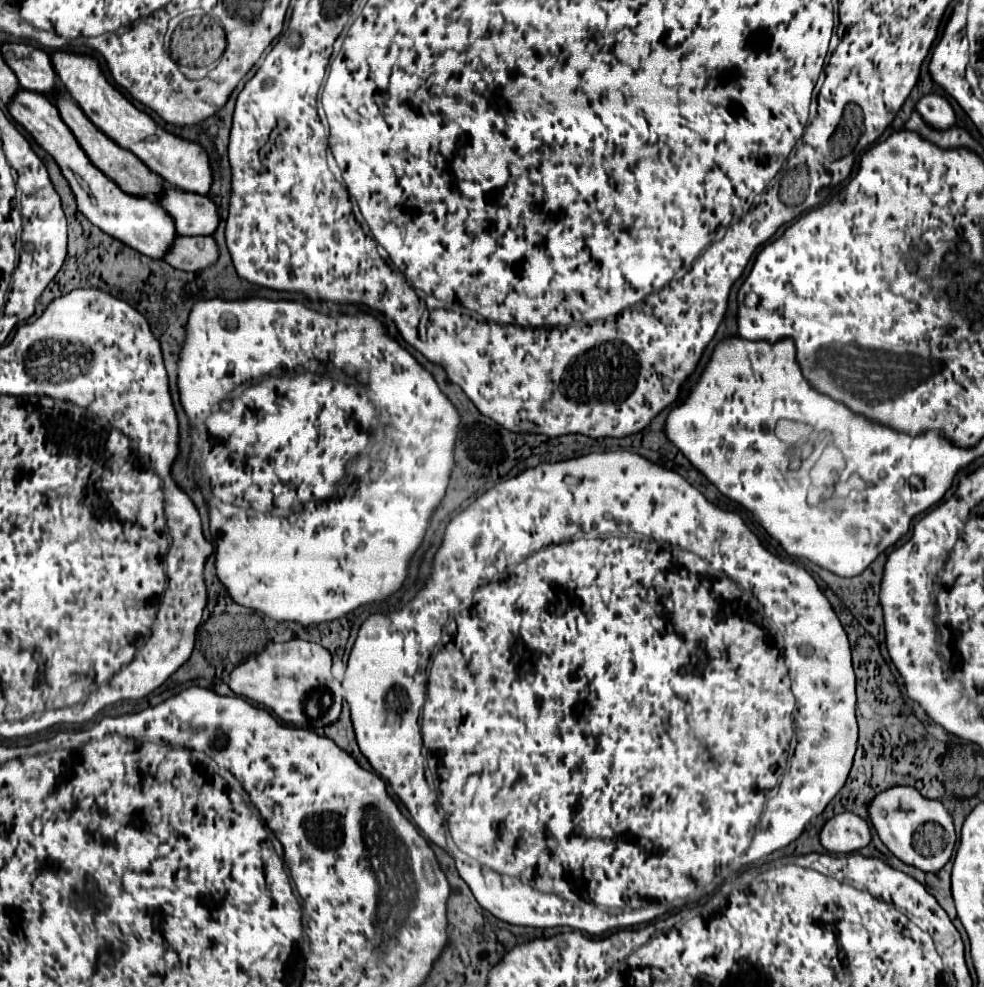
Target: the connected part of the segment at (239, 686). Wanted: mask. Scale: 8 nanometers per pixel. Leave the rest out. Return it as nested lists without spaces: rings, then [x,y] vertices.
[[[301,639],[267,645],[259,655],[231,671],[229,687],[235,695],[265,705],[285,723],[319,729],[339,719],[343,689],[331,675],[331,655],[325,647]]]

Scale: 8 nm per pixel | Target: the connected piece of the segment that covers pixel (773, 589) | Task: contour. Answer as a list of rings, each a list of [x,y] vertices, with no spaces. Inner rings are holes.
[[[623,449],[592,452],[589,455],[577,457],[577,459],[567,459],[567,461],[559,461],[559,463],[543,463],[543,465],[531,467],[513,479],[497,483],[495,487],[485,491],[481,497],[477,497],[467,509],[457,513],[445,529],[441,547],[433,557],[431,575],[425,581],[423,589],[401,609],[397,609],[393,613],[385,613],[385,615],[373,613],[361,625],[357,641],[349,653],[349,665],[345,671],[343,689],[345,689],[345,701],[349,703],[349,709],[351,709],[351,721],[353,721],[353,729],[355,729],[361,753],[367,757],[373,771],[387,779],[393,793],[401,799],[401,803],[411,813],[411,819],[415,821],[415,826],[421,834],[429,842],[445,849],[447,853],[451,853],[461,879],[469,885],[477,903],[483,909],[487,909],[489,913],[493,913],[497,919],[511,923],[511,925],[541,927],[541,929],[565,925],[565,927],[571,927],[577,931],[585,931],[589,935],[601,935],[601,933],[607,933],[613,929],[635,927],[639,923],[651,923],[655,917],[665,915],[671,907],[681,909],[685,906],[685,902],[686,905],[697,903],[697,899],[701,897],[700,894],[703,892],[710,894],[717,889],[716,876],[719,867],[726,867],[726,871],[730,871],[727,863],[733,863],[733,859],[739,857],[741,870],[744,869],[741,868],[741,863],[746,868],[761,857],[793,843],[803,833],[807,823],[813,817],[821,815],[823,809],[827,807],[827,803],[841,791],[841,787],[845,785],[845,779],[849,775],[849,769],[853,765],[853,755],[857,749],[856,675],[851,667],[851,649],[849,649],[847,633],[845,633],[839,617],[835,615],[831,603],[827,601],[827,597],[823,595],[823,591],[819,589],[815,579],[801,565],[797,565],[793,561],[781,561],[779,557],[771,555],[761,545],[761,541],[751,533],[751,529],[745,525],[745,521],[739,517],[739,514],[713,505],[679,473],[665,469],[637,453],[623,451]],[[565,477],[573,477],[579,483],[565,483]],[[793,735],[797,739],[797,745],[793,749],[793,755],[789,757]]]

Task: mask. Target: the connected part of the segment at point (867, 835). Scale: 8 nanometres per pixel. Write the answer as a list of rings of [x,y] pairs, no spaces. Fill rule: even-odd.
[[[841,813],[829,819],[821,831],[821,845],[829,853],[853,853],[871,843],[871,827],[855,813]]]

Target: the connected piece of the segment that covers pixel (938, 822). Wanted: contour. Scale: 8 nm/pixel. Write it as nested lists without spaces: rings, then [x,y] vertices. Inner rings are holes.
[[[891,787],[873,799],[873,803],[869,805],[869,815],[881,841],[903,863],[913,865],[925,873],[937,873],[951,859],[957,837],[955,837],[953,817],[943,807],[941,801],[925,799],[913,787]],[[943,831],[945,831],[945,839],[943,839]]]

